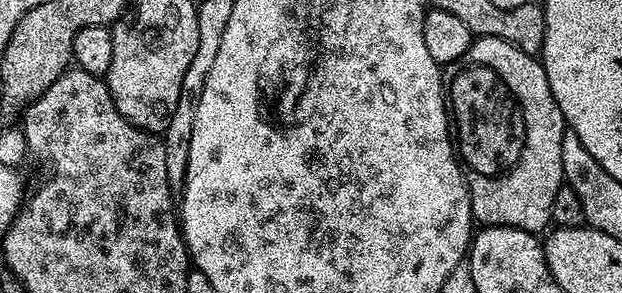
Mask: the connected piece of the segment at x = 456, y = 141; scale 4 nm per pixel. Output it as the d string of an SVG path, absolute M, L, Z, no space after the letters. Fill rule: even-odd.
M479 37L476 38L469 45L469 49L465 53L461 53L461 57L457 57L457 61L446 64L442 68L443 73L443 94L446 98L447 105L449 108L449 127L453 132L453 146L455 149L456 156L461 160L461 166L467 177L467 188L469 189L469 197L471 198L471 218L476 224L484 227L516 227L522 231L530 231L532 233L539 233L539 230L543 226L548 226L551 223L551 210L553 209L553 197L557 197L557 189L564 186L565 180L563 177L563 170L561 169L561 141L563 140L563 133L565 130L565 124L563 121L563 114L561 109L557 105L557 101L553 97L553 89L549 89L549 77L545 77L545 69L543 68L542 62L536 56L530 55L529 53L521 53L521 49L517 49L513 45L509 45L509 41L501 41L497 37Z

